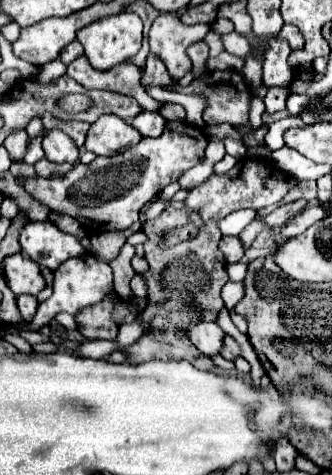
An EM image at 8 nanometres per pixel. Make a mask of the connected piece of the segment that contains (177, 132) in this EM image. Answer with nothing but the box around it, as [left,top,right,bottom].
[26,122,206,232]

